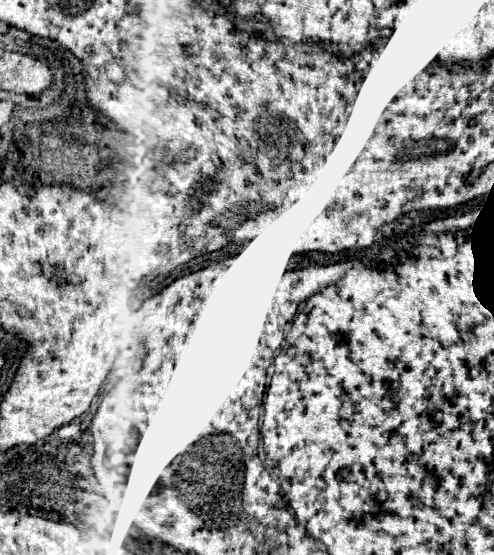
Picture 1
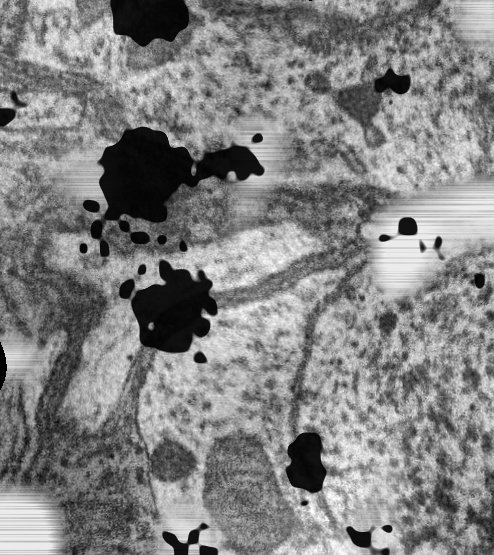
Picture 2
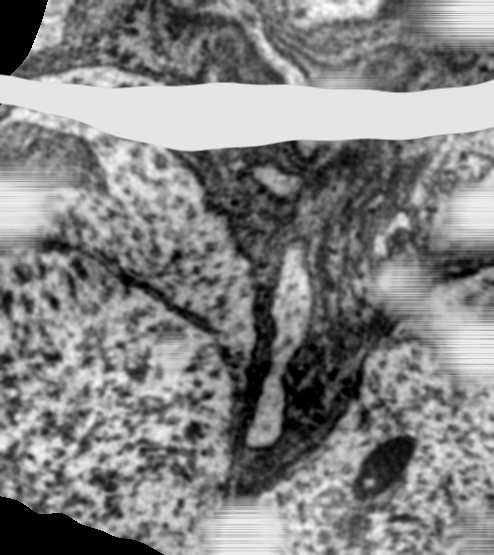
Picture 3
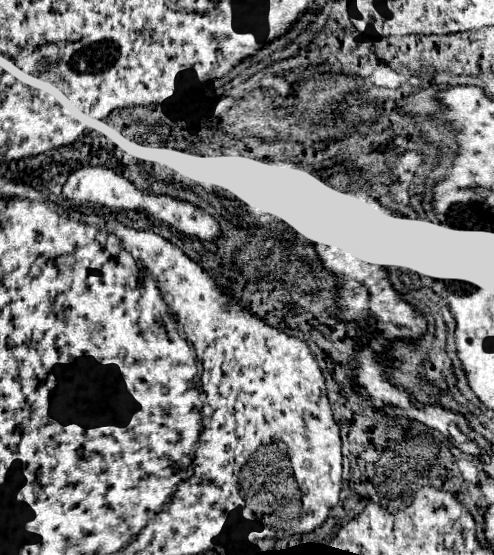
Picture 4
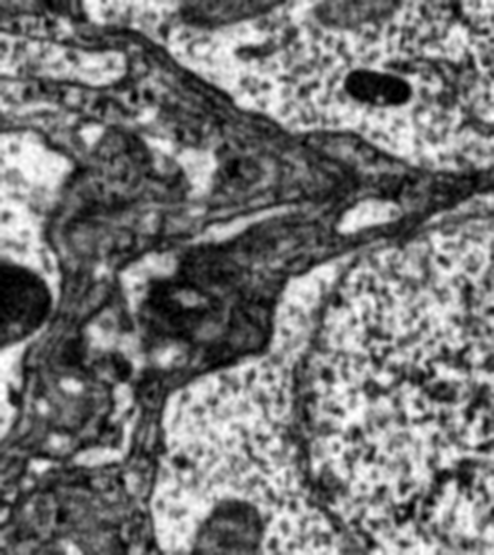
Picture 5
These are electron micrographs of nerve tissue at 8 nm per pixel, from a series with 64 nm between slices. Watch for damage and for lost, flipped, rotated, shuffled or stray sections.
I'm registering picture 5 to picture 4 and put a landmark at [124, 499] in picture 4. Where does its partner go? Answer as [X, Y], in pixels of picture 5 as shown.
[370, 520]

